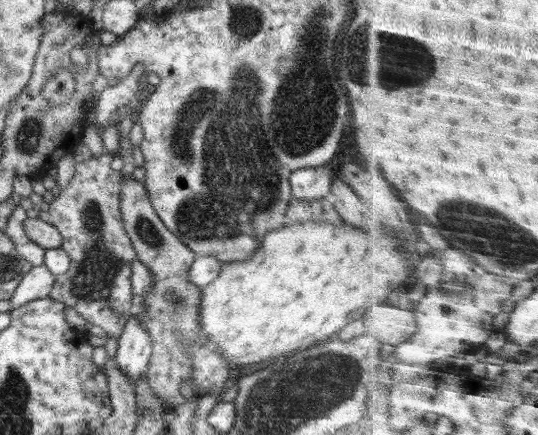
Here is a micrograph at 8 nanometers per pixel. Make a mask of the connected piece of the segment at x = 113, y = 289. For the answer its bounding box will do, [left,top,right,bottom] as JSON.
[34,152,137,340]

